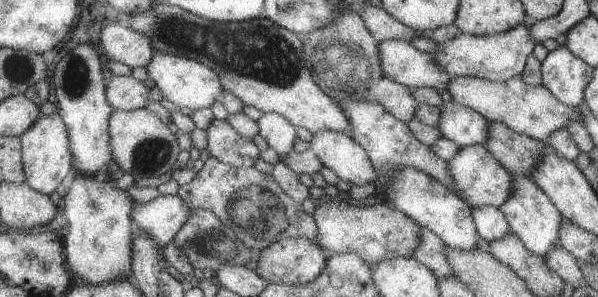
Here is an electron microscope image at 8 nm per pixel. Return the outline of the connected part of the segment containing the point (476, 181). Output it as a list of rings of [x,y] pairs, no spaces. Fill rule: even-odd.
[[[482,145],[464,146],[448,160],[446,164],[448,174],[452,176],[454,192],[469,206],[482,205],[500,206],[510,194],[512,188],[512,175],[504,170]]]

